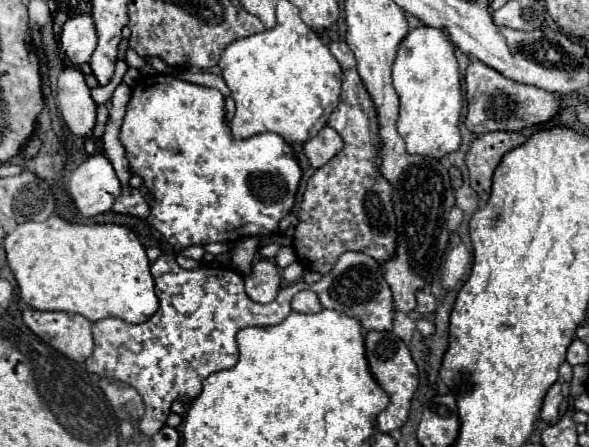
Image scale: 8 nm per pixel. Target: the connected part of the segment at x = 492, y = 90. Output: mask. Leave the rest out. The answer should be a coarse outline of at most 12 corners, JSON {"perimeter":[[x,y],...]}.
{"perimeter":[[468,65],[466,127],[522,131],[552,119],[560,95]]}

